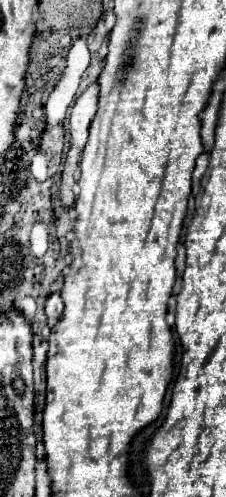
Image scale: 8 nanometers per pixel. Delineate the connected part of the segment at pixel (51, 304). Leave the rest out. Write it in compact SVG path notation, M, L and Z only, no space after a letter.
M54 292L54 294L48 296L48 300L46 300L46 308L44 308L44 310L46 310L48 322L56 322L56 320L60 318L60 314L62 314L62 310L64 310L64 304L62 304L58 292Z

